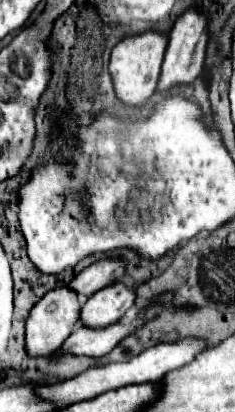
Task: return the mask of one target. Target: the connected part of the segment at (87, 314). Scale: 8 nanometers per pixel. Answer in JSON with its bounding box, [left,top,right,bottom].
[81,284,133,328]

